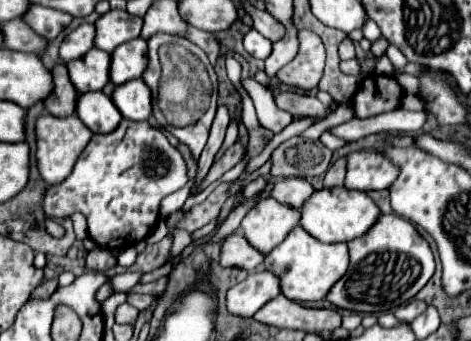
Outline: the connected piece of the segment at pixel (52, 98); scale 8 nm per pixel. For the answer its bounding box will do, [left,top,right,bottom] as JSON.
[43,65,77,117]

